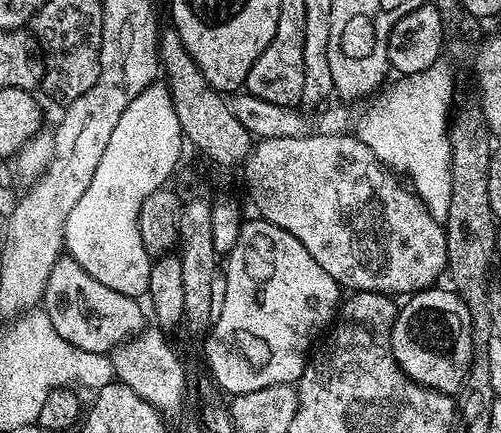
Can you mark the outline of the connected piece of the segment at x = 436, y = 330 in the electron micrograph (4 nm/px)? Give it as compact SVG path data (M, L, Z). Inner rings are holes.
M437 289L418 290L400 303L391 332L391 348L397 366L412 382L453 396L464 384L472 364L472 318L455 289Z

